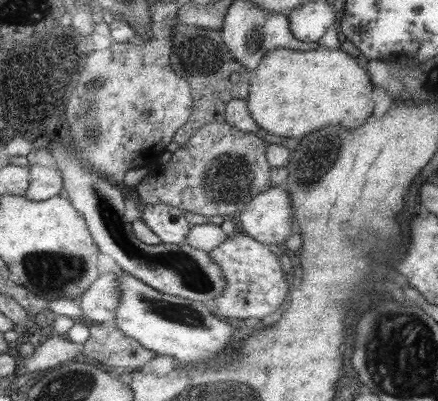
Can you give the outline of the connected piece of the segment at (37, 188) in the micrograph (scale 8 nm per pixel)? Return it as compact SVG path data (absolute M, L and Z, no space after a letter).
M34 165L29 169L30 183L25 199L48 200L63 194L63 178L58 169Z

